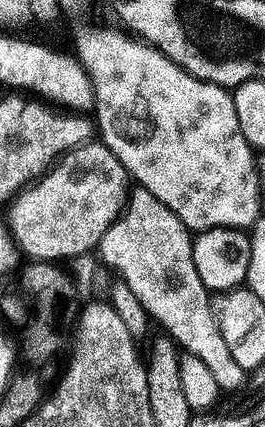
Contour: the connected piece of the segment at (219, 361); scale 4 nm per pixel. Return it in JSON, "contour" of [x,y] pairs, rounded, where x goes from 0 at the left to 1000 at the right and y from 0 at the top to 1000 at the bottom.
{"contour":[[[528,443],[491,454],[487,473],[472,480],[472,496],[415,532],[415,541],[385,555],[374,576],[374,607],[426,632],[445,635],[453,660],[475,663],[498,686],[521,696],[540,724],[558,733],[566,749],[592,754],[668,806],[694,829],[751,838],[796,864],[800,881],[834,904],[838,918],[894,916],[921,902],[932,874],[887,845],[853,792],[830,778],[826,754],[804,731],[796,684],[766,667],[766,649],[751,649],[751,630],[736,630],[736,593],[728,590],[732,553],[713,534],[615,480],[615,471],[589,466],[566,447]]]}

